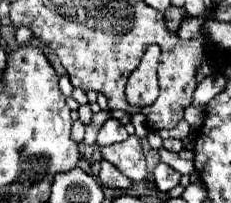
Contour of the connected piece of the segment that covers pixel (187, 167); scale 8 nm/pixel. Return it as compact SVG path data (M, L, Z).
M159 149L159 157L169 167L175 167L181 175L189 175L195 169L192 150L183 149L179 153L171 153L167 149Z

